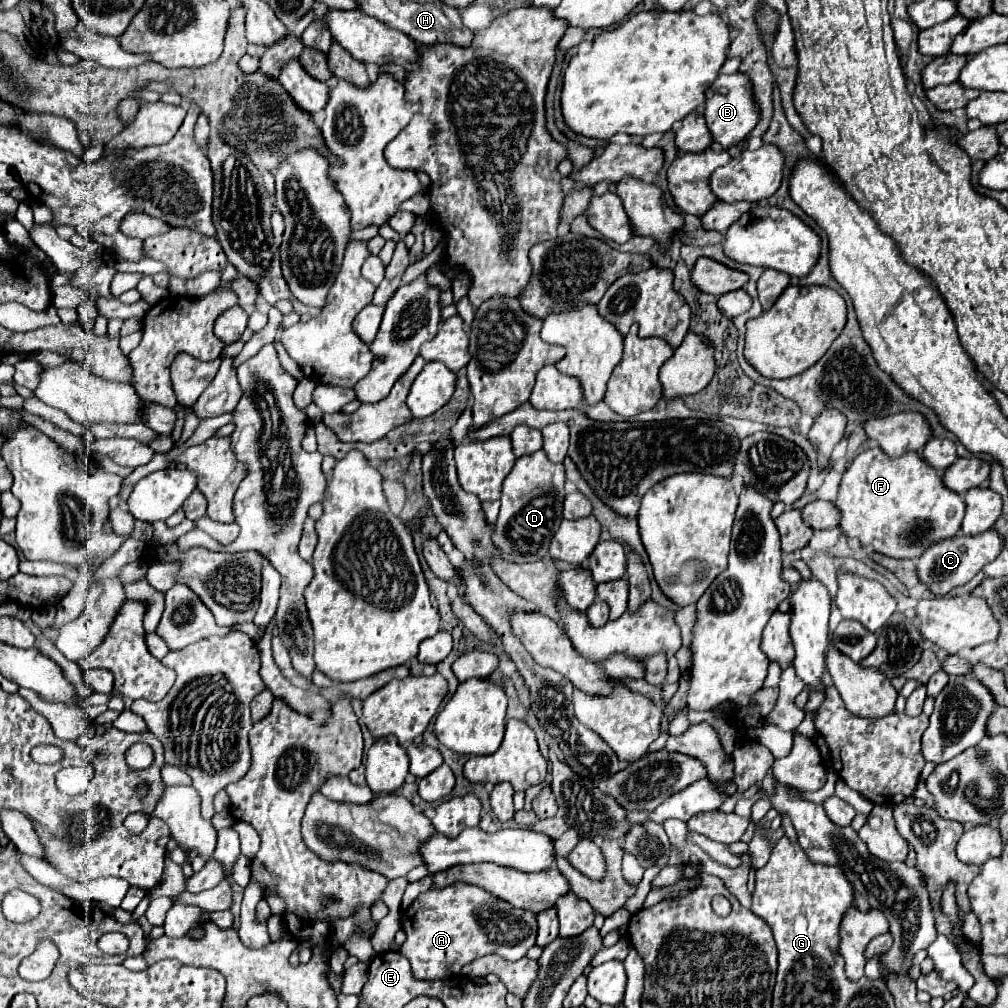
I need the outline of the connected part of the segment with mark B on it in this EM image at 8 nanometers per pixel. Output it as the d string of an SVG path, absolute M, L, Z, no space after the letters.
M739 72L729 74L729 76L719 76L705 90L703 116L705 116L713 142L721 144L725 150L733 144L739 144L757 124L757 112L753 112L753 102L749 100L749 80L745 80L745 76L741 76Z

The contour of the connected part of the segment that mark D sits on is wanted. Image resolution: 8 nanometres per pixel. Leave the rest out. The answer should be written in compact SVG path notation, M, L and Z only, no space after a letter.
M543 450L523 456L515 462L513 470L503 482L501 510L493 528L493 544L501 558L515 564L529 564L541 560L549 550L549 540L561 524L561 500L565 496L565 468L563 464L553 464Z

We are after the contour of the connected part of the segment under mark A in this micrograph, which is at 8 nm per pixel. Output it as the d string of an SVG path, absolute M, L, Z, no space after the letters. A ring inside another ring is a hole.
M455 882L451 886L431 888L417 896L413 908L405 910L401 928L407 932L407 940L401 946L401 954L409 958L413 976L417 980L441 980L459 974L459 970L475 958L487 954L499 954L505 960L519 960L535 944L537 918L533 912L511 912L505 900L495 898L485 888ZM413 920L413 922L411 922Z

